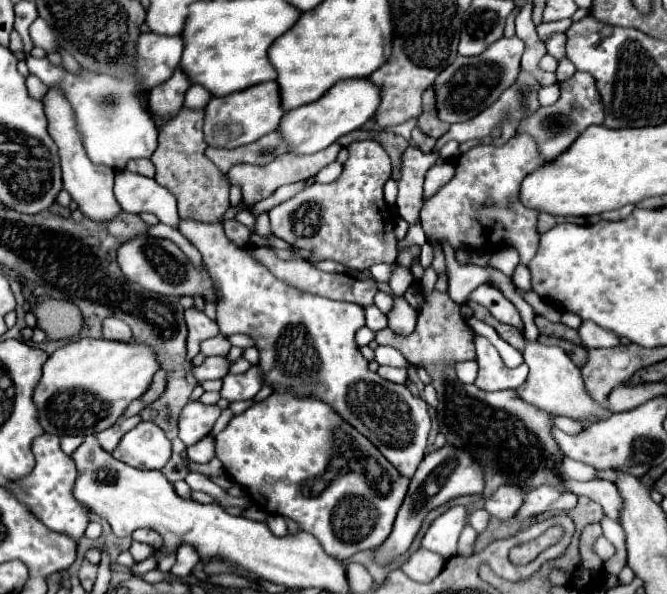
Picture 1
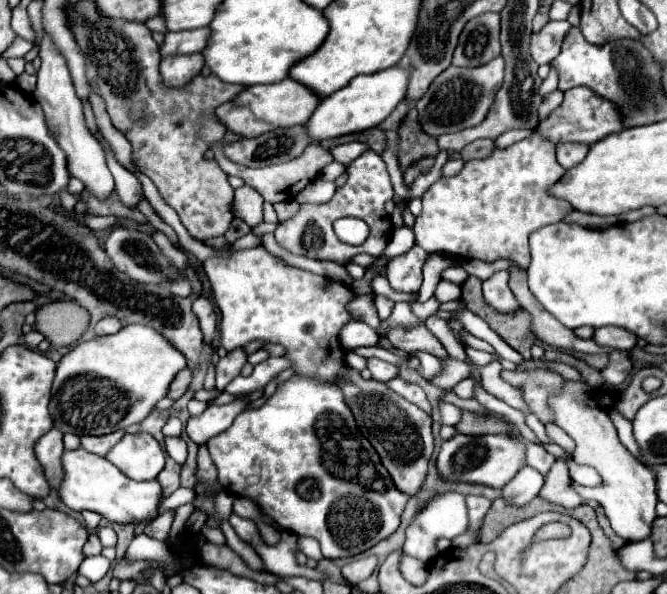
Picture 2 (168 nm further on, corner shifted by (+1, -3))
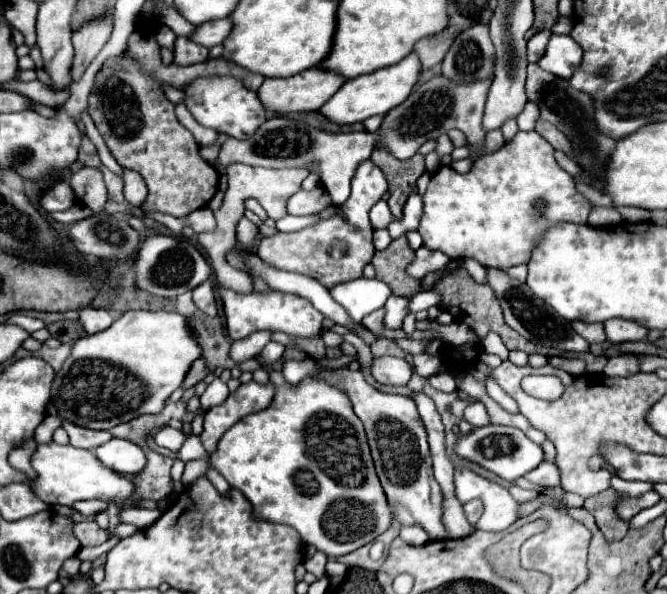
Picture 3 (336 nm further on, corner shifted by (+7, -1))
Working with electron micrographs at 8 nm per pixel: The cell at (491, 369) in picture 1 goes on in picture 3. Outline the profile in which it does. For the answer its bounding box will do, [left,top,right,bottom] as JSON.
[429,374,455,392]

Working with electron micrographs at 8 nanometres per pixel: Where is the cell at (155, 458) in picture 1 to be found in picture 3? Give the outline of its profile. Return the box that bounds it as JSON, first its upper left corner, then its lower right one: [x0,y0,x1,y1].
[95,438,147,474]

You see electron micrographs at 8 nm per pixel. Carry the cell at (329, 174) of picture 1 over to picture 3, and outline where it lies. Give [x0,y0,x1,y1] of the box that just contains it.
[287,186,331,216]

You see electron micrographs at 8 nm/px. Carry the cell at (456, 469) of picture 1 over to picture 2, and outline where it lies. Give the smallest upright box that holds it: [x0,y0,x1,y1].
[437,434,527,488]

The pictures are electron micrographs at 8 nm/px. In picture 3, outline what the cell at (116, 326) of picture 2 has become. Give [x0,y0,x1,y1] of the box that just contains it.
[79,308,113,334]

